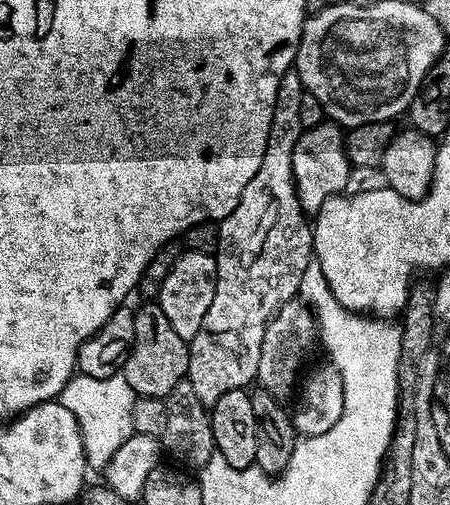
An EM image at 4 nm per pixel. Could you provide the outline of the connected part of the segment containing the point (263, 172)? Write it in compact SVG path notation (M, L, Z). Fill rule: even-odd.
M289 70L278 82L278 98L274 102L270 138L266 138L266 154L262 158L262 166L258 166L258 174L254 174L246 190L242 190L242 198L238 206L234 206L232 213L218 224L220 237L214 253L216 258L214 302L210 302L210 310L206 310L206 318L202 318L202 327L188 345L186 379L190 382L190 386L194 386L194 394L198 394L198 398L205 406L218 402L218 398L222 398L222 394L230 394L230 390L247 389L248 383L256 380L258 358L262 352L262 338L266 326L272 319L272 314L301 291L310 272L308 263L311 265L314 260L312 224L298 202L292 173L294 142L298 142L302 131L298 109L304 92L304 83L294 70Z

